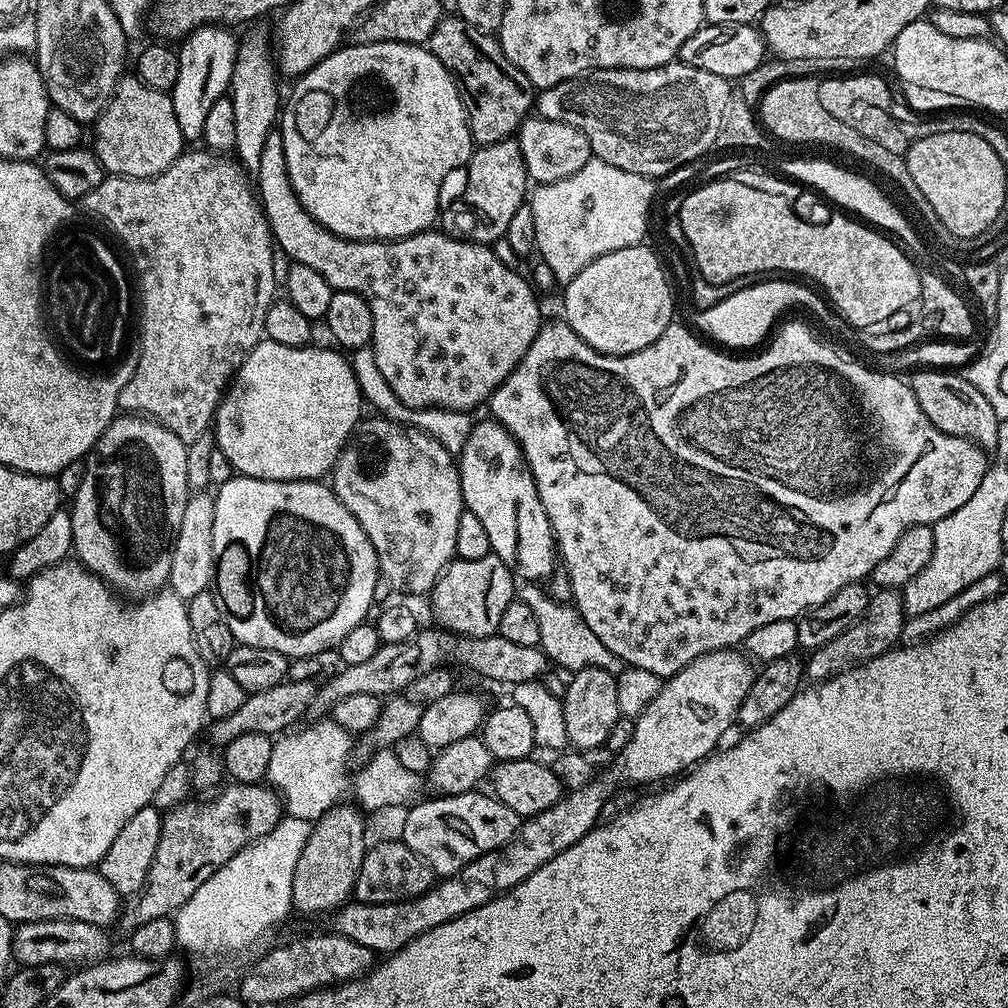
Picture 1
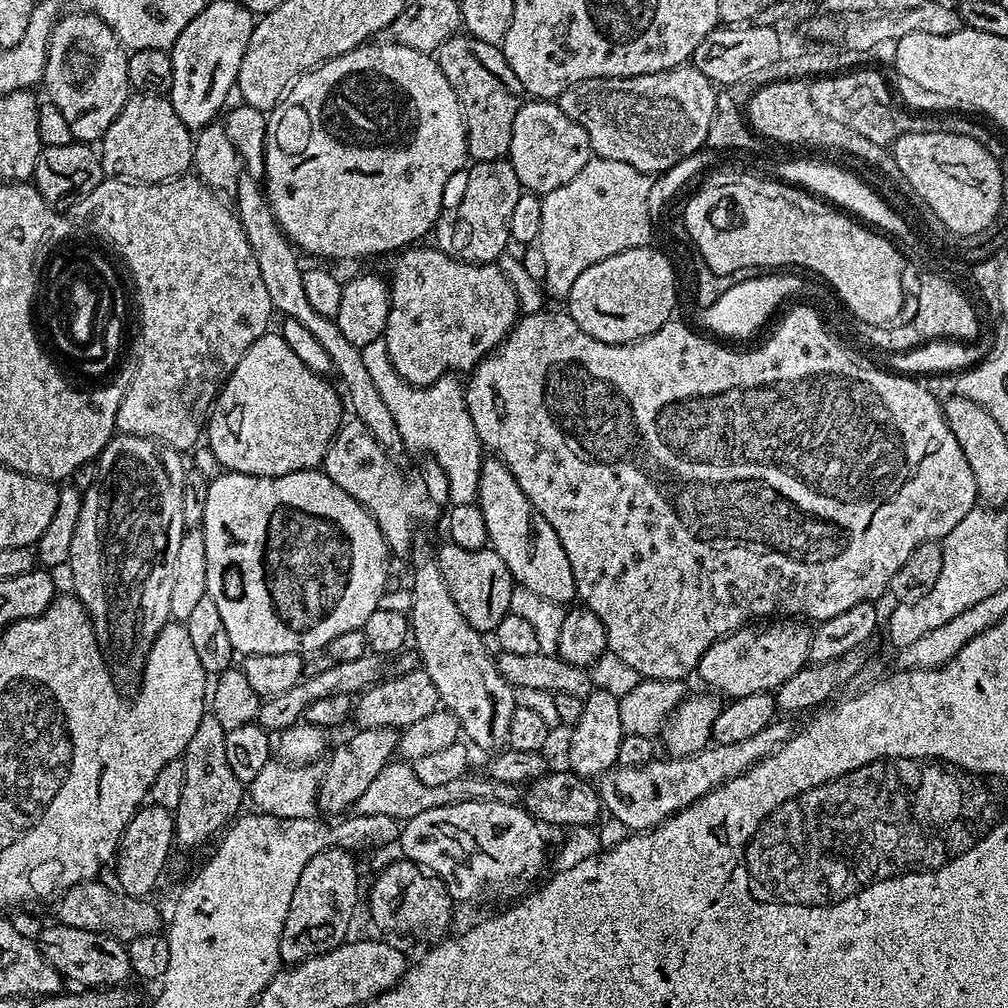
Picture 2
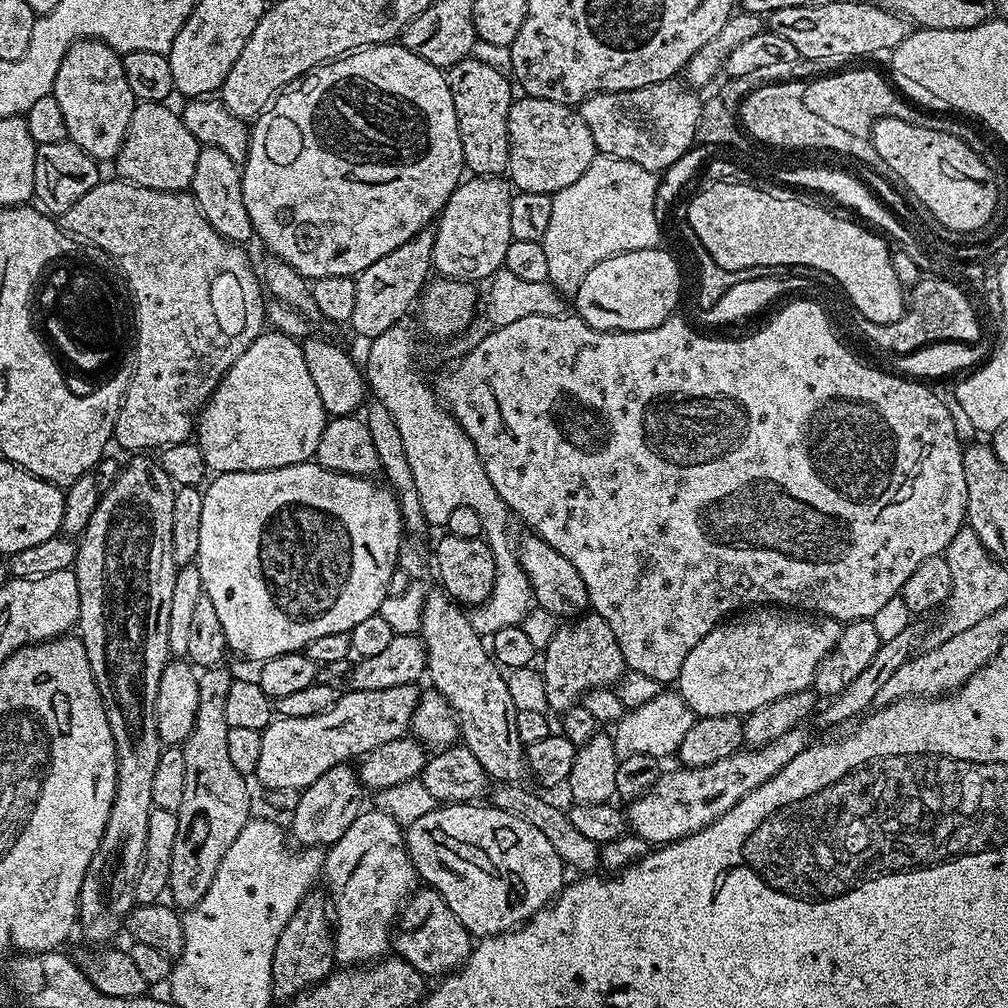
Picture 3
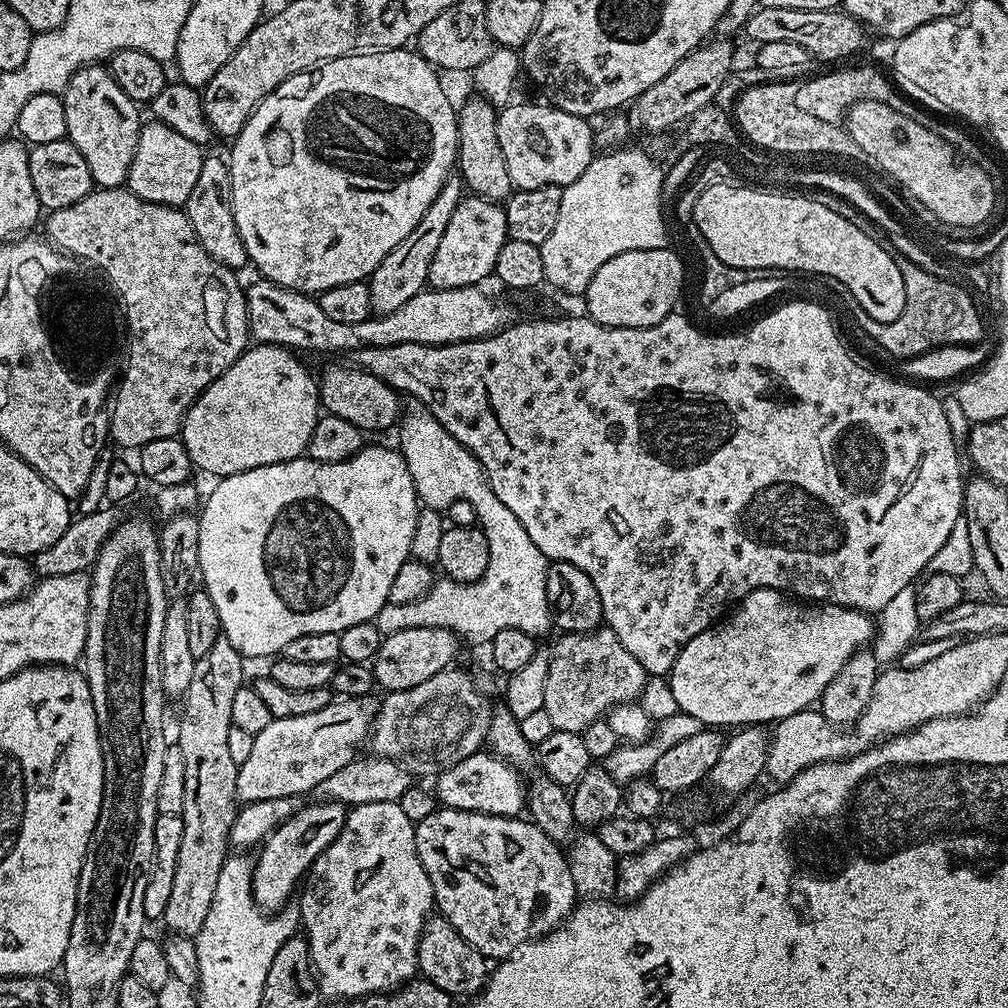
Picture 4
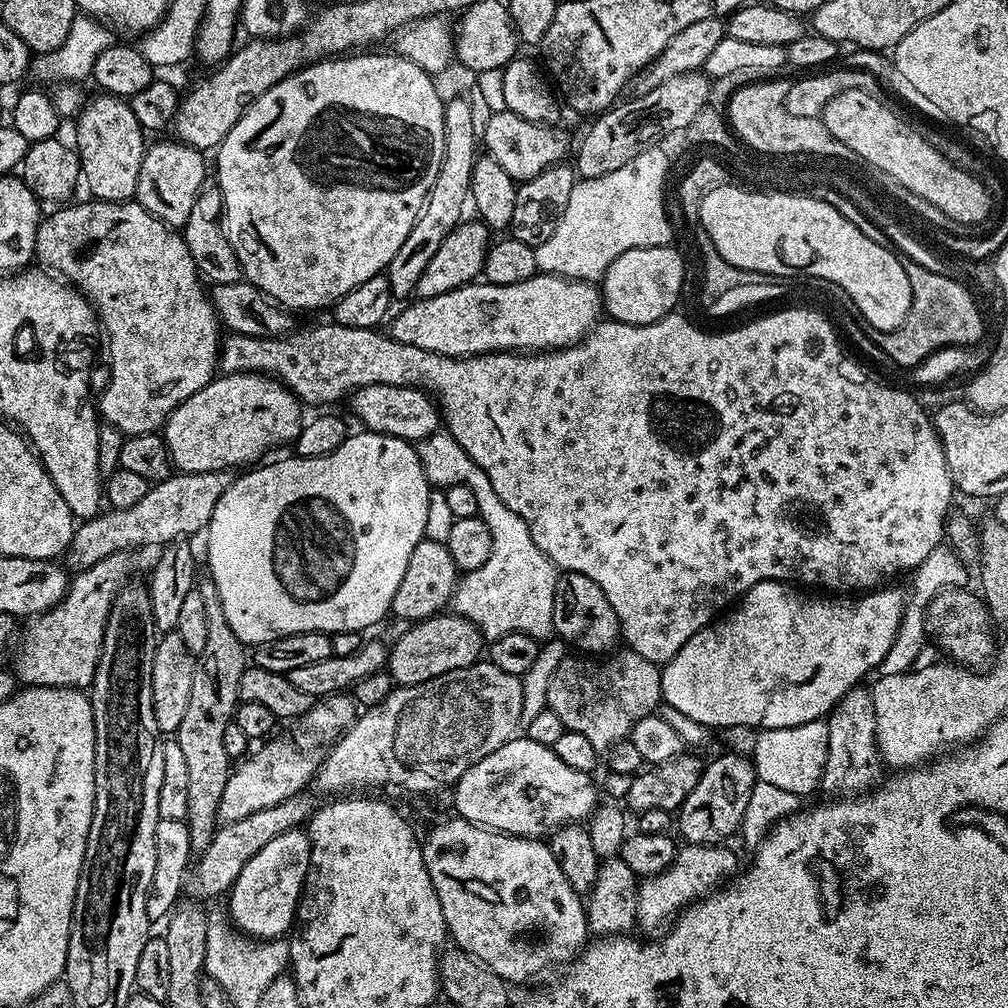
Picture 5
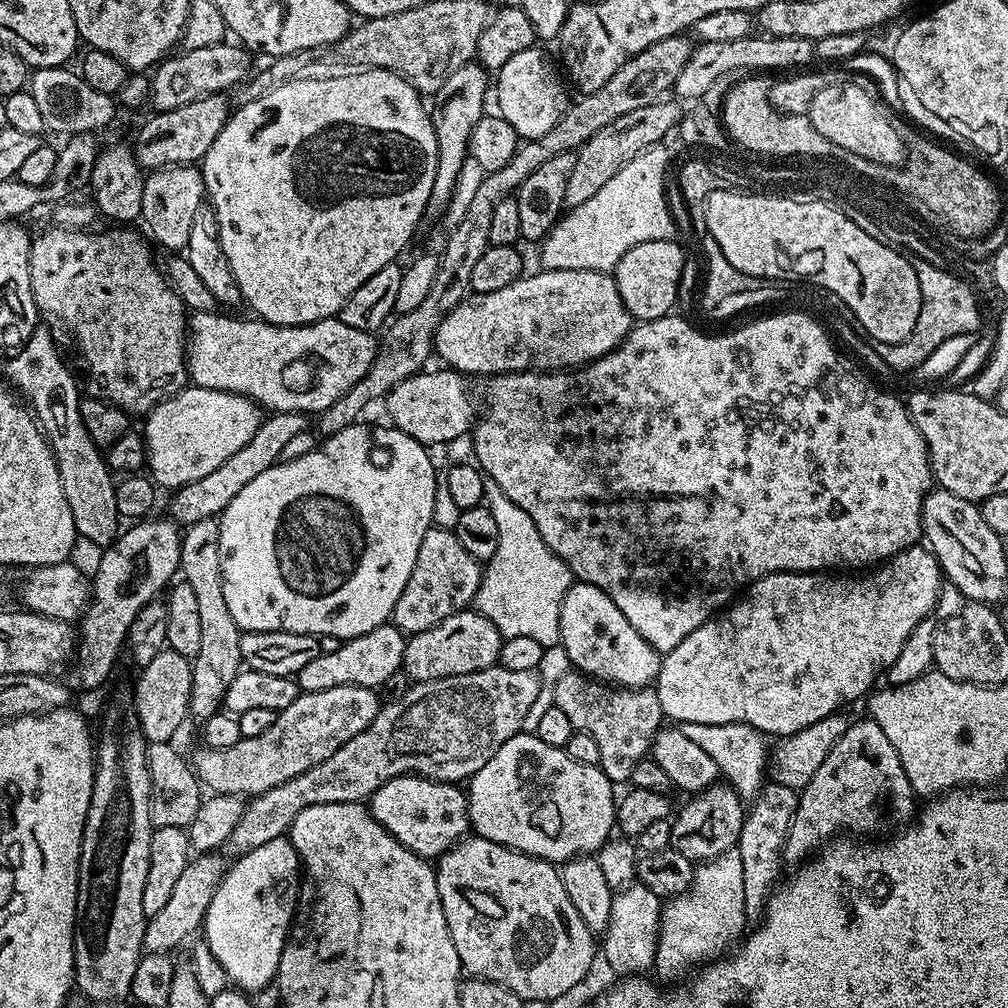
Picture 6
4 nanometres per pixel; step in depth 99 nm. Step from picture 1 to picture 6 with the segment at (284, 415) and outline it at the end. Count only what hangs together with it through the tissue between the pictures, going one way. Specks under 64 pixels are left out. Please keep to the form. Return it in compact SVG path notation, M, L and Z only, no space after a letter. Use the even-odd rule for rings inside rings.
M186 386L181 392L175 392L173 396L167 396L163 402L157 404L151 412L147 413L148 420L142 427L144 447L146 449L146 472L153 484L161 489L175 490L185 488L190 482L198 482L198 478L206 478L206 474L214 474L226 458L238 454L242 446L254 438L262 419L262 409L253 400L247 400L233 392L222 390L210 390Z

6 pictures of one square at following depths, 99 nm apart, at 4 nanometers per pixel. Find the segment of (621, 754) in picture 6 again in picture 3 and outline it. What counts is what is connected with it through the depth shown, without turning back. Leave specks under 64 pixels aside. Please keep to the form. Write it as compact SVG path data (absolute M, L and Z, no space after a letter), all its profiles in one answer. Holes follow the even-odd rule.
M587 612L556 628L550 642L543 649L540 669L543 682L546 683L547 704L554 713L566 711L590 689L615 685L623 677L626 665L621 647L614 637L614 630L611 630L601 615Z

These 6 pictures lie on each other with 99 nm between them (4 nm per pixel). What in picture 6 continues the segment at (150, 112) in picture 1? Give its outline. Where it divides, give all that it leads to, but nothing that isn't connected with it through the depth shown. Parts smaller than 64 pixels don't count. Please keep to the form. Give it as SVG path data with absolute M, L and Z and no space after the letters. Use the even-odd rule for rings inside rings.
M177 164L166 168L157 168L149 171L144 178L142 190L142 210L140 211L143 223L148 223L152 236L161 244L164 250L184 250L190 242L190 225L194 223L194 213L198 206L205 203L204 174L199 167L186 164Z

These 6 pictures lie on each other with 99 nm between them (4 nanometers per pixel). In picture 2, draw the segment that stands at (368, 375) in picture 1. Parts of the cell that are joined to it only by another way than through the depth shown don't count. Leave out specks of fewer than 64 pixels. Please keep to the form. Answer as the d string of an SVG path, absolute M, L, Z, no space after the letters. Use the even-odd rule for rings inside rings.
M384 339L370 342L370 346L360 349L360 353L378 394L386 401L390 415L394 417L398 434L402 434L405 449L409 453L425 452L444 471L452 504L473 503L480 494L480 467L484 465L486 456L478 430L474 430L474 418L470 418L466 406L465 385L461 377L446 374L438 378L438 382L419 388L403 380L398 370L394 370L390 354L386 354Z

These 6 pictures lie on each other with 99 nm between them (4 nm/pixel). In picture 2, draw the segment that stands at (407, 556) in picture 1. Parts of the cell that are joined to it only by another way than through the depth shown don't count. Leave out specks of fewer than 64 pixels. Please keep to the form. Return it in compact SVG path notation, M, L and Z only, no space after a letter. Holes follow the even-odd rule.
M355 418L341 423L326 450L322 470L376 519L393 557L407 557L417 539L416 531L423 524L434 523L439 516L441 519L442 509L449 503L446 476L436 463L428 462L420 476L404 476L405 469L388 457L370 430Z

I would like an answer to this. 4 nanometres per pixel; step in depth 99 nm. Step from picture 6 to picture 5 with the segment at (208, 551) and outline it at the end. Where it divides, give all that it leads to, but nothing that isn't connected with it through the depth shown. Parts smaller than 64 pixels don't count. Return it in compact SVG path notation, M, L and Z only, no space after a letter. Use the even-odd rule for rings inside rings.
M211 578L201 579L198 590L202 594L202 603L206 606L206 650L196 662L194 686L190 686L190 703L186 705L186 715L182 726L174 733L174 739L188 763L188 788L190 789L190 806L188 807L188 829L190 846L193 853L199 854L210 846L212 835L218 827L218 802L222 790L226 790L230 759L226 752L223 738L228 724L233 723L236 705L240 700L240 679L246 667L246 645L230 630L218 590Z

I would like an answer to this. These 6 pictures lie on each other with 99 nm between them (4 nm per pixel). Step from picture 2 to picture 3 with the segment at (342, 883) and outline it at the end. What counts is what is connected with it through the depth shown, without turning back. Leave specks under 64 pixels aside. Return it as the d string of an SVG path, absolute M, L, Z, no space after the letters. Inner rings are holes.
M316 890L302 898L298 910L286 922L282 934L278 934L278 946L274 946L274 962L270 966L272 995L277 1001L291 1000L304 989L325 980L336 964L336 941L334 924L330 919L330 904ZM321 896L321 897L320 897Z

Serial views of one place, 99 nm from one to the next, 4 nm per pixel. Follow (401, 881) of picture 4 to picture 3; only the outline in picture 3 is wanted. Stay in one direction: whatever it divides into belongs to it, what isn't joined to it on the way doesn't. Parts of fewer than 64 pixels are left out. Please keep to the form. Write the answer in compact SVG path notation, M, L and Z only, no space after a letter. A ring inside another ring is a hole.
M375 810L361 811L360 816L350 822L350 830L346 830L346 834L342 834L342 838L338 838L338 842L325 851L322 884L328 887L326 896L330 901L330 916L334 921L336 964L363 966L381 959L389 951L390 937L404 901L412 895L418 884L416 867L408 857L405 829L394 822L390 814Z

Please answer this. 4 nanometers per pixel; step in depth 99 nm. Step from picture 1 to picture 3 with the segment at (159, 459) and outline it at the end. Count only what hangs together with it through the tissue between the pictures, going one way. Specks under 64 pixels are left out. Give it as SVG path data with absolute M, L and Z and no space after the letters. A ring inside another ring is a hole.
M133 455L132 461L119 469L113 484L101 491L98 506L90 517L90 526L86 526L83 536L79 537L74 565L80 603L78 635L86 646L86 658L90 662L116 747L114 806L110 810L110 818L106 818L106 830L98 850L84 875L78 901L78 928L84 931L92 946L104 946L115 941L112 939L122 932L122 925L136 904L136 883L146 848L146 822L150 822L153 810L150 790L162 751L156 725L156 699L160 675L170 660L170 598L174 595L177 570L171 548L171 518L178 488L159 462L147 460L144 456L147 455Z

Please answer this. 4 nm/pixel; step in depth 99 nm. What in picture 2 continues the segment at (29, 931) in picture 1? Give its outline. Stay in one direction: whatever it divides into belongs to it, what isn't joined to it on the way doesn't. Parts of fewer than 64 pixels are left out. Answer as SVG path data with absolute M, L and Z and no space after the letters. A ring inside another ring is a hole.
M53 922L44 928L40 936L35 937L41 954L58 970L65 981L73 980L73 985L95 990L101 986L116 986L124 979L132 976L132 967L128 957L125 941L115 940L106 934L98 934L94 930L78 930L74 926L66 926Z

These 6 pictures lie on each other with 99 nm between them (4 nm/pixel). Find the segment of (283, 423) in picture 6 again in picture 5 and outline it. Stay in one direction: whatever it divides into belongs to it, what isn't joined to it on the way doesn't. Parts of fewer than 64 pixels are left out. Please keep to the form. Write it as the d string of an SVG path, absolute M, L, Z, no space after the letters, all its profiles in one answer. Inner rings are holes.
M231 471L227 472L182 472L167 476L165 480L157 480L149 487L144 498L139 499L129 509L116 509L109 507L100 511L96 516L75 525L72 533L72 541L68 544L66 564L69 569L79 570L94 566L94 562L102 562L102 558L110 558L110 554L128 552L139 544L158 544L165 546L173 541L183 541L191 538L195 532L203 533L207 529L210 518L214 514L214 506L218 506L218 498L226 494L231 486L234 476Z

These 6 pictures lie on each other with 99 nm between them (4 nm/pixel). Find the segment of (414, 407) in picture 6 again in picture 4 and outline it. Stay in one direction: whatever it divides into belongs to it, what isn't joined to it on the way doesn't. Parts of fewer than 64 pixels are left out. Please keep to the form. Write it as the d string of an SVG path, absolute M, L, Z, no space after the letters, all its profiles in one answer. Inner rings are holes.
M332 364L324 373L319 373L318 387L320 390L320 407L327 415L346 418L346 422L354 422L361 432L371 434L371 432L384 432L387 428L395 429L402 415L402 396L395 388L392 388L382 378L370 374L365 368L351 366L347 368L344 364Z

